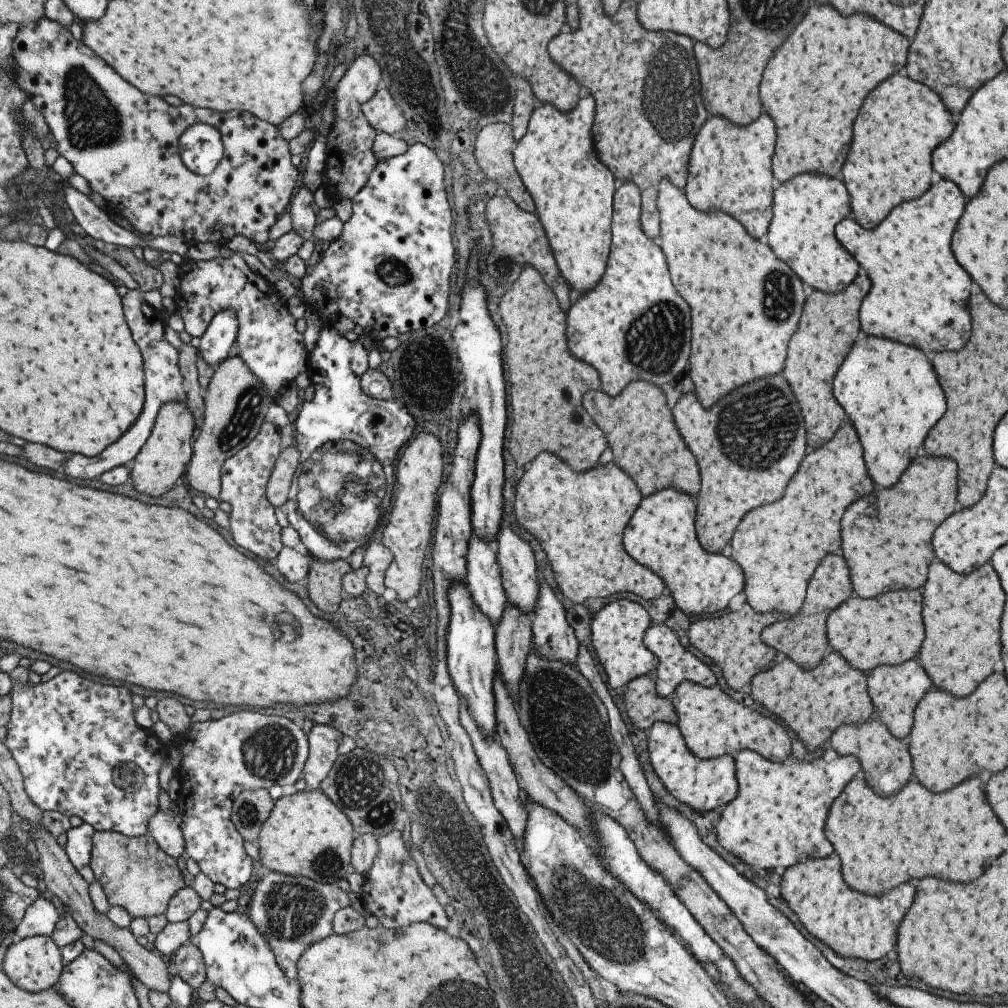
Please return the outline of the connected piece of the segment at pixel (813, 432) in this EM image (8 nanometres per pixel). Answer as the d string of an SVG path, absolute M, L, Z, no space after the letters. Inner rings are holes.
M860 272L841 292L820 292L812 290L807 294L800 315L799 326L789 340L785 366L781 370L783 378L793 390L793 396L801 408L805 420L805 440L807 448L819 448L845 423L846 415L832 396L832 381L845 356L852 348L857 332L861 332L858 311L870 288L867 276Z

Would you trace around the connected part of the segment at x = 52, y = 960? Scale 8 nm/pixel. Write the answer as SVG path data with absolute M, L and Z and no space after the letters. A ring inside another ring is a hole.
M35 935L25 937L10 944L5 951L2 966L5 976L20 989L30 993L38 993L55 987L61 974L63 963L58 947L50 936Z

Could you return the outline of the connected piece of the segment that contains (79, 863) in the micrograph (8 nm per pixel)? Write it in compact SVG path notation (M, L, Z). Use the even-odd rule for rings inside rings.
M82 822L79 826L70 827L66 832L65 854L72 867L87 884L94 880L94 873L89 866L92 849L91 836L94 831L92 826Z

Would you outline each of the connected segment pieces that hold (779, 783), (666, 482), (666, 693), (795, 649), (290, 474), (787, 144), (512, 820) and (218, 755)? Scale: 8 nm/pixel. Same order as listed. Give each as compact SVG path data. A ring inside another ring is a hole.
M744 749L739 750L737 753L733 755L734 761L734 770L735 770L735 778L738 784L738 789L733 800L730 800L725 806L723 806L719 810L719 818L716 822L716 827L714 830L714 835L716 836L716 841L719 843L719 846L738 858L745 866L749 868L758 868L766 871L785 871L787 867L805 862L805 860L809 859L824 859L833 854L834 850L829 841L826 839L826 836L823 836L823 824L825 824L825 816L827 816L827 810L831 806L831 802L839 796L839 792L843 790L843 786L855 776L855 774L859 774L860 766L859 760L857 758L853 758L853 756L845 756L845 758L841 758L841 756L837 756L835 760L831 760L831 762L825 762L825 760L813 760L813 762L791 762L791 759L788 758L789 762L787 764L773 764L773 762L769 762L769 760L765 760L765 758L761 758L759 754L755 754L753 750Z
M633 381L614 397L600 389L586 392L582 396L582 409L605 435L612 450L611 462L631 477L641 498L663 488L679 488L689 496L699 492L697 464L676 429L672 411L667 408L660 387L645 381Z
M651 624L644 632L642 641L645 648L647 648L649 652L652 652L658 660L657 666L652 674L657 696L669 698L675 690L675 687L683 681L689 681L702 687L712 687L716 685L715 676L713 676L711 669L708 667L709 663L706 660L700 661L692 655L692 652L685 650L670 628L663 625Z
M835 554L825 556L809 580L807 598L803 600L801 610L789 620L781 620L763 628L760 633L761 642L772 650L785 654L799 668L815 668L815 664L819 664L819 660L827 656L827 652L831 652L825 638L825 618L835 606L839 606L849 596L851 596L851 584L849 584L849 572L843 558Z
M294 445L282 449L273 465L265 494L267 500L275 507L283 507L288 490L293 482L295 468L297 468L299 451Z
M829 6L809 8L805 18L797 24L791 36L767 62L759 84L759 98L763 110L771 116L777 130L775 154L771 160L773 178L785 182L801 172L835 176L847 156L847 148L851 142L851 124L863 98L887 76L905 67L909 46L910 42L906 37L871 20L869 16L853 14L843 18Z
M461 698L459 699L458 717L460 725L469 735L472 749L477 757L479 766L487 777L494 807L505 819L505 822L513 835L515 848L520 853L522 851L522 838L528 815L526 813L526 804L524 803L524 800L527 800L528 798L523 796L520 788L517 786L517 781L515 780L514 772L512 771L512 766L510 765L510 760L508 759L506 750L493 735L491 737L484 737L482 735L482 732L477 728L473 717L467 710L465 701Z
M239 710L221 720L206 720L202 723L191 723L183 732L183 744L179 748L183 784L180 786L177 804L180 809L179 828L184 840L185 854L197 862L202 872L213 884L223 884L225 888L239 888L251 876L251 857L244 851L240 834L230 821L232 800L244 790L271 788L278 784L295 784L301 778L301 769L308 755L307 735L303 730L283 718Z

